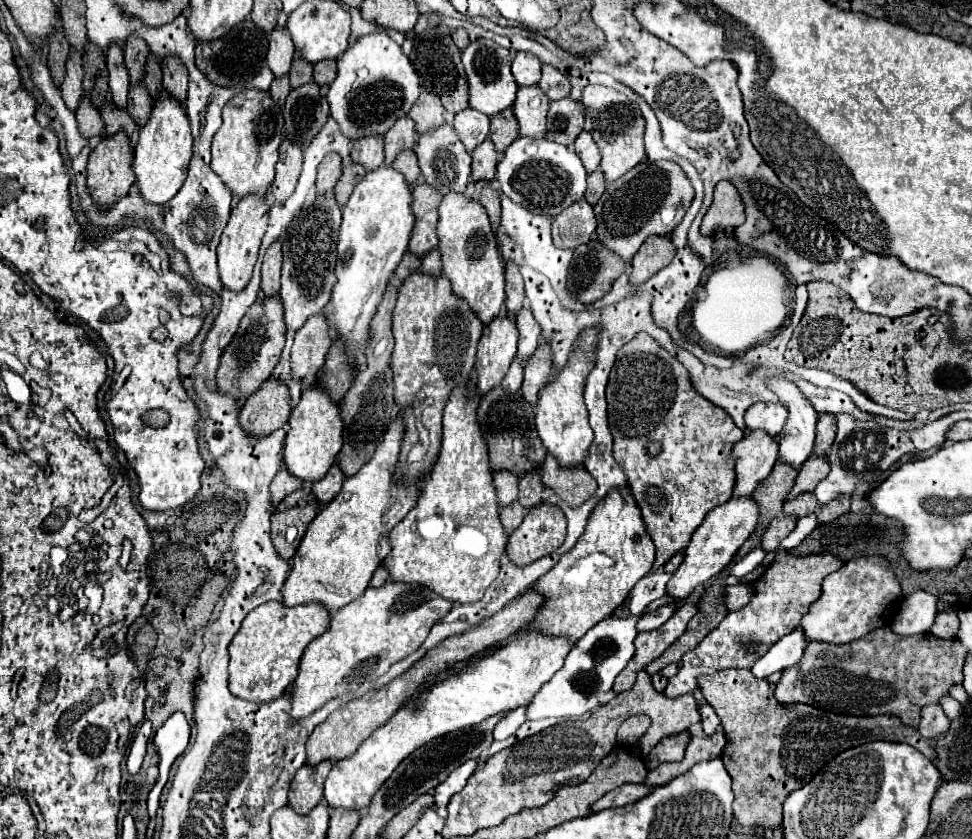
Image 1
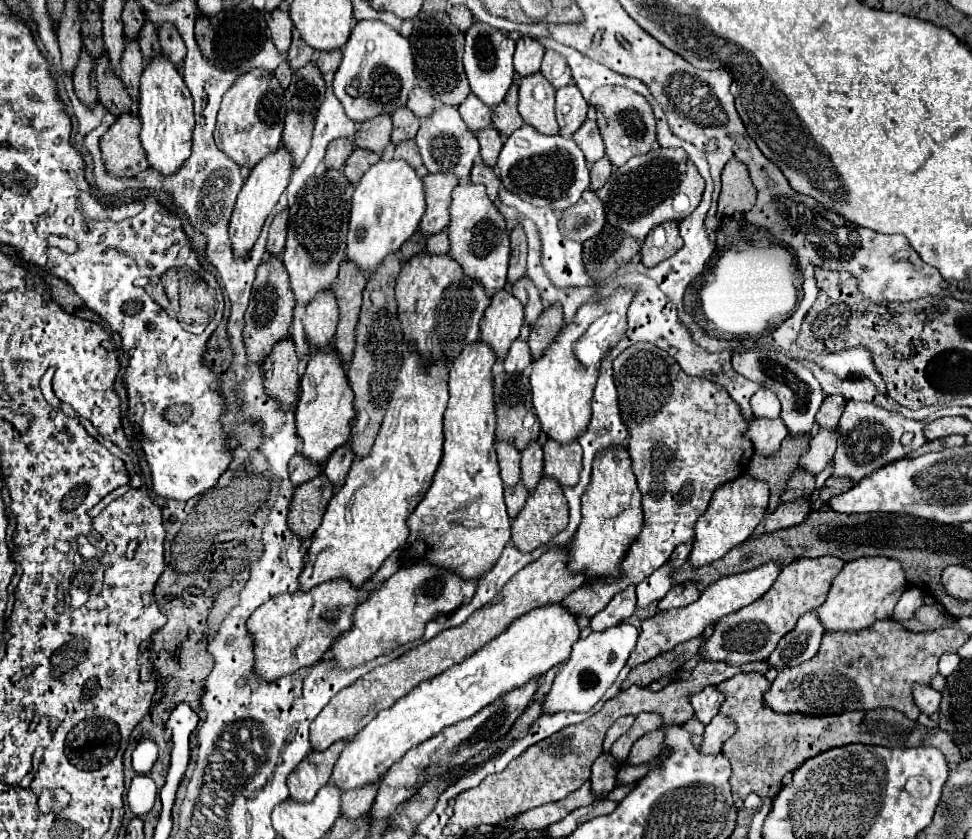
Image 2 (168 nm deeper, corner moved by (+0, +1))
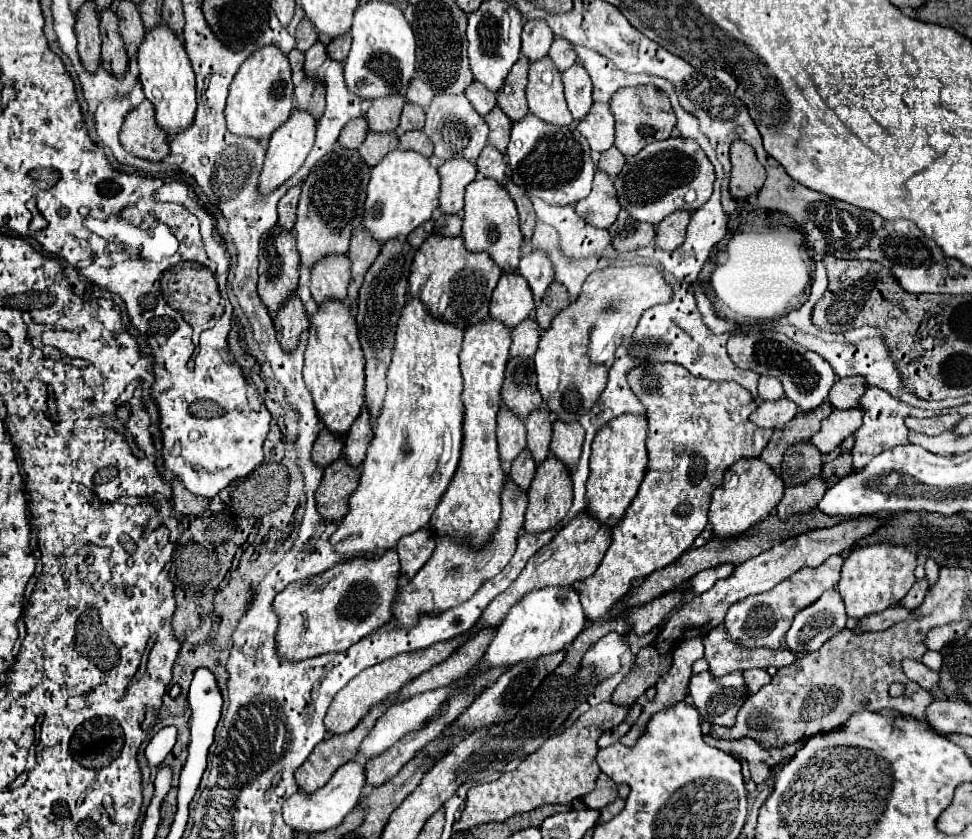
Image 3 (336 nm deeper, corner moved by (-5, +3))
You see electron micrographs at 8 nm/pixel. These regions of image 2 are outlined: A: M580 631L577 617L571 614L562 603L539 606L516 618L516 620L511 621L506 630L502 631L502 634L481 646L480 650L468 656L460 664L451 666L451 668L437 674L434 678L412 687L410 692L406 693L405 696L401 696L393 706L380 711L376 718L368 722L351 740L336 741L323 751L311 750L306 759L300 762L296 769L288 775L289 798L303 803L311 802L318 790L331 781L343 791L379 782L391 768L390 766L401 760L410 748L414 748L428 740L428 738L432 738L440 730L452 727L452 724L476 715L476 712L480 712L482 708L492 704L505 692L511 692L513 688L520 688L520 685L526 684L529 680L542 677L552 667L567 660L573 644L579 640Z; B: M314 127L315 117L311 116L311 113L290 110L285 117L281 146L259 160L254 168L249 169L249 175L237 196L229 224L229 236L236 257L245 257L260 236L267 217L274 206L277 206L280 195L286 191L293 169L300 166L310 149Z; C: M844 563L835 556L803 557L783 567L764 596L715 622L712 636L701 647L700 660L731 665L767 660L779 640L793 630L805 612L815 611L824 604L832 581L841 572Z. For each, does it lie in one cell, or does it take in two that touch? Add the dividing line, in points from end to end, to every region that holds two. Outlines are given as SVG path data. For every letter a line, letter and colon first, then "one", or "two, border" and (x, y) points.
A: two, border (347, 741), (333, 765), (330, 776), (331, 780)
B: two, border (281, 143), (290, 150), (294, 168)
C: one

